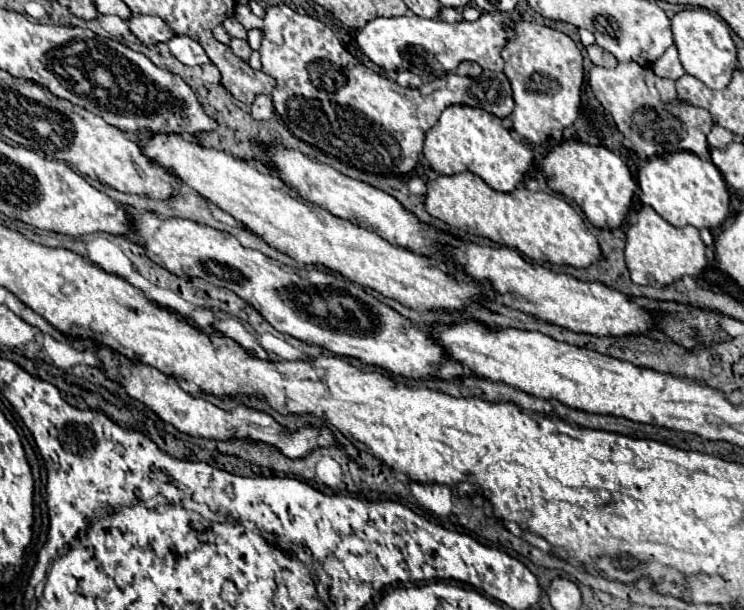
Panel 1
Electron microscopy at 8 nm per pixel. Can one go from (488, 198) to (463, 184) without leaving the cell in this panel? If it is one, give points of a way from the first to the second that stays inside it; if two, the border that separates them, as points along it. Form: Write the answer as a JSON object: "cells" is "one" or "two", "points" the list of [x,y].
{"cells":"one","points":[[474,190]]}

